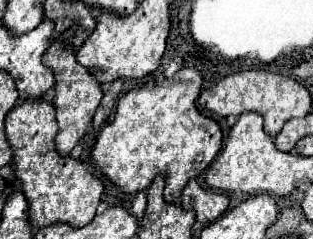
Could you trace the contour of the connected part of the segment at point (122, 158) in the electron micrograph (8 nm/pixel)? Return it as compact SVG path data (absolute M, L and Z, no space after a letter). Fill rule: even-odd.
M185 68L179 70L171 80L165 80L163 84L157 86L141 86L133 88L125 96L121 96L113 120L101 130L95 146L91 148L91 164L105 176L109 178L117 188L121 188L125 194L137 194L145 188L151 186L153 178L157 174L165 176L165 202L175 204L179 202L179 196L183 188L187 186L189 178L199 176L211 160L217 156L221 150L221 128L213 118L203 116L197 110L197 98L201 90L201 74L195 68Z

